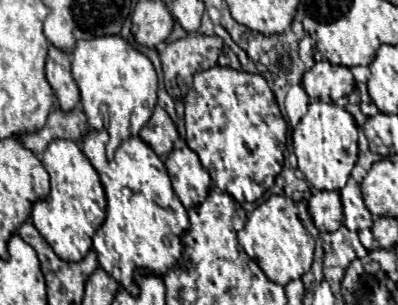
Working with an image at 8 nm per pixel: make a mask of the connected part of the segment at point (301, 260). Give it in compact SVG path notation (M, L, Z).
M282 195L268 197L250 215L242 231L238 231L238 243L250 259L258 263L264 275L278 283L288 285L310 271L314 258L315 241L298 219L298 208Z

